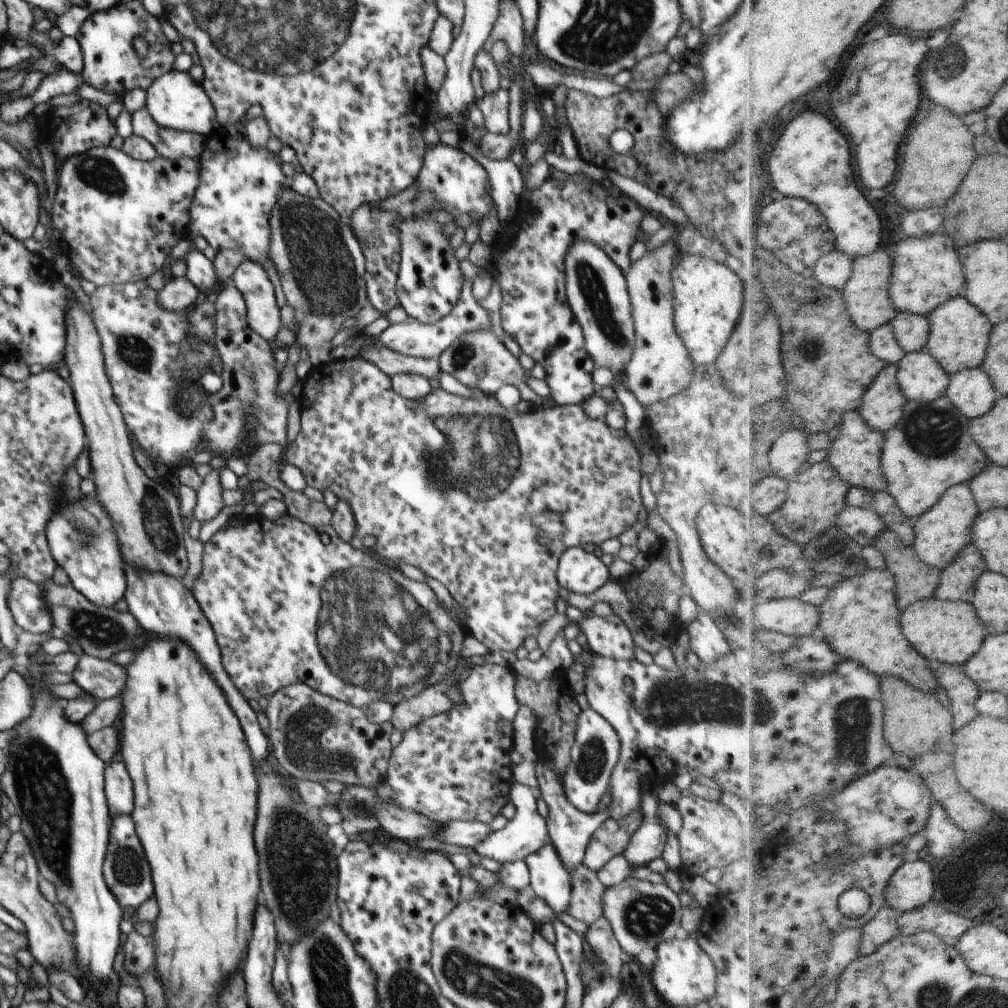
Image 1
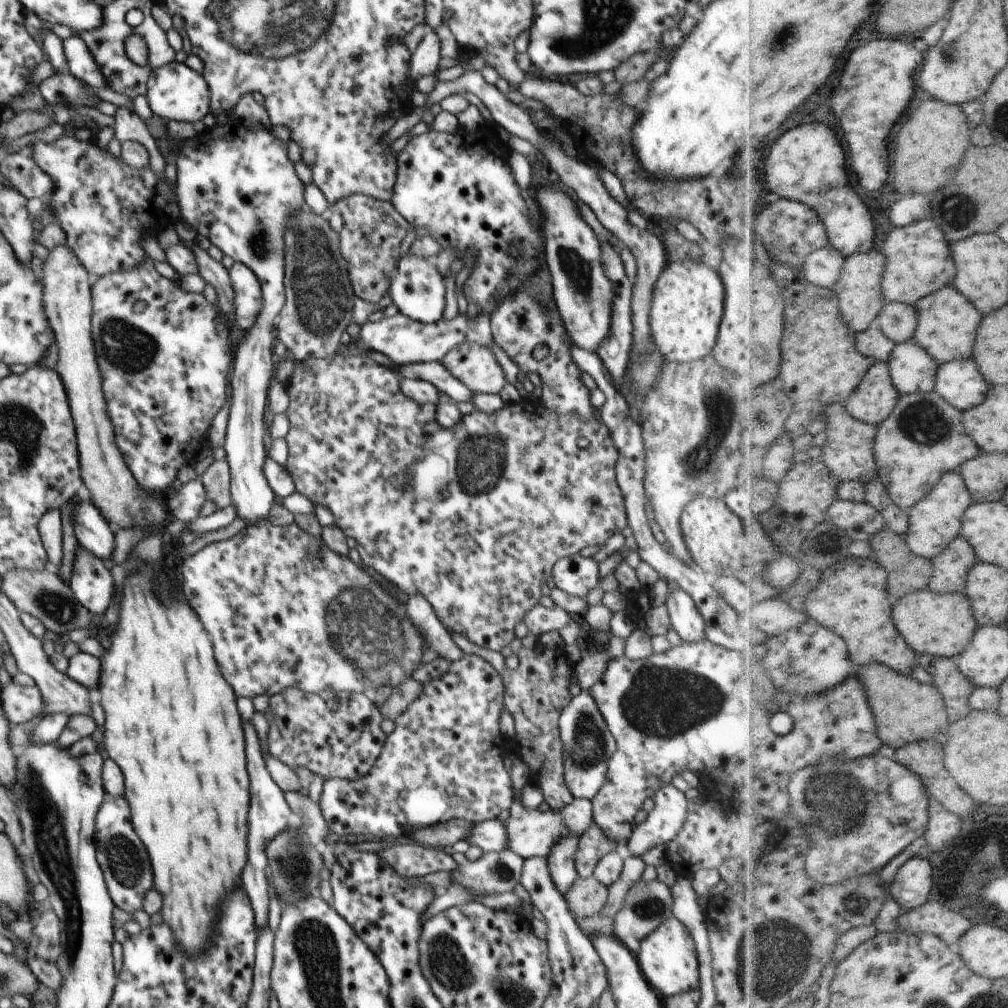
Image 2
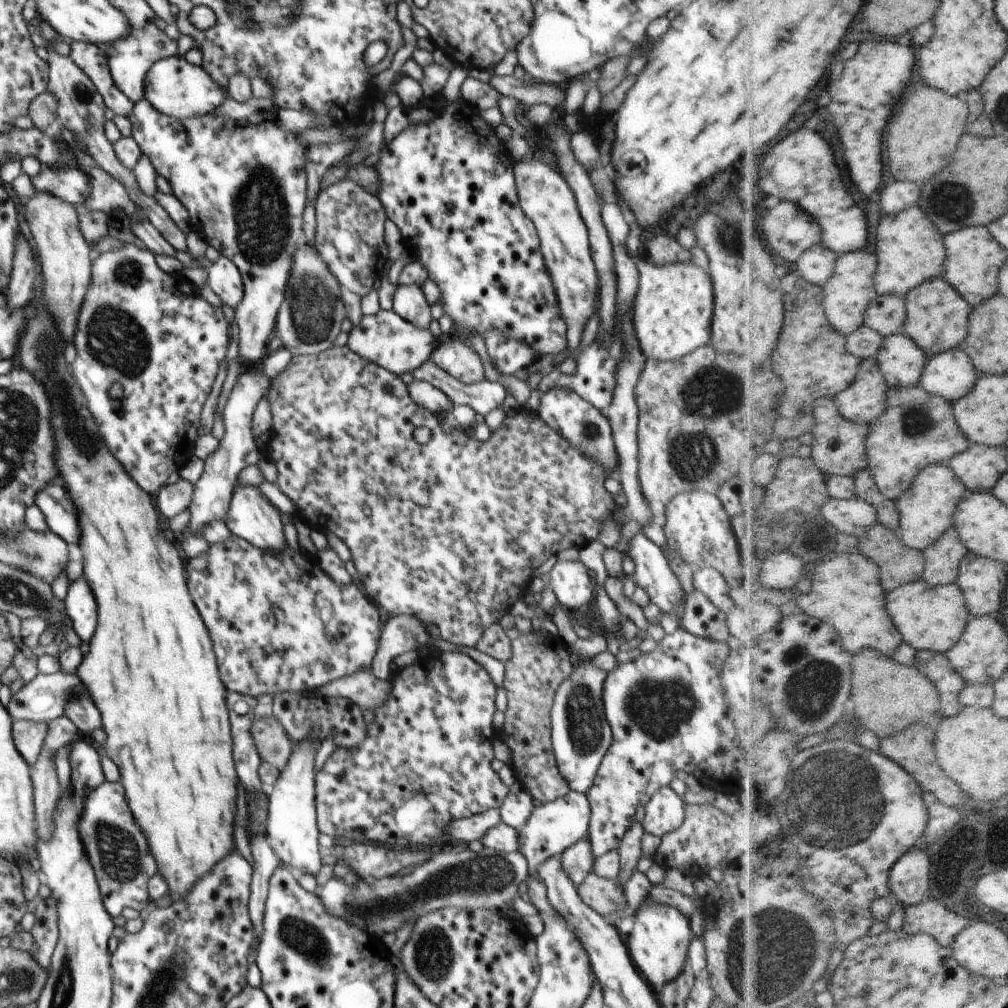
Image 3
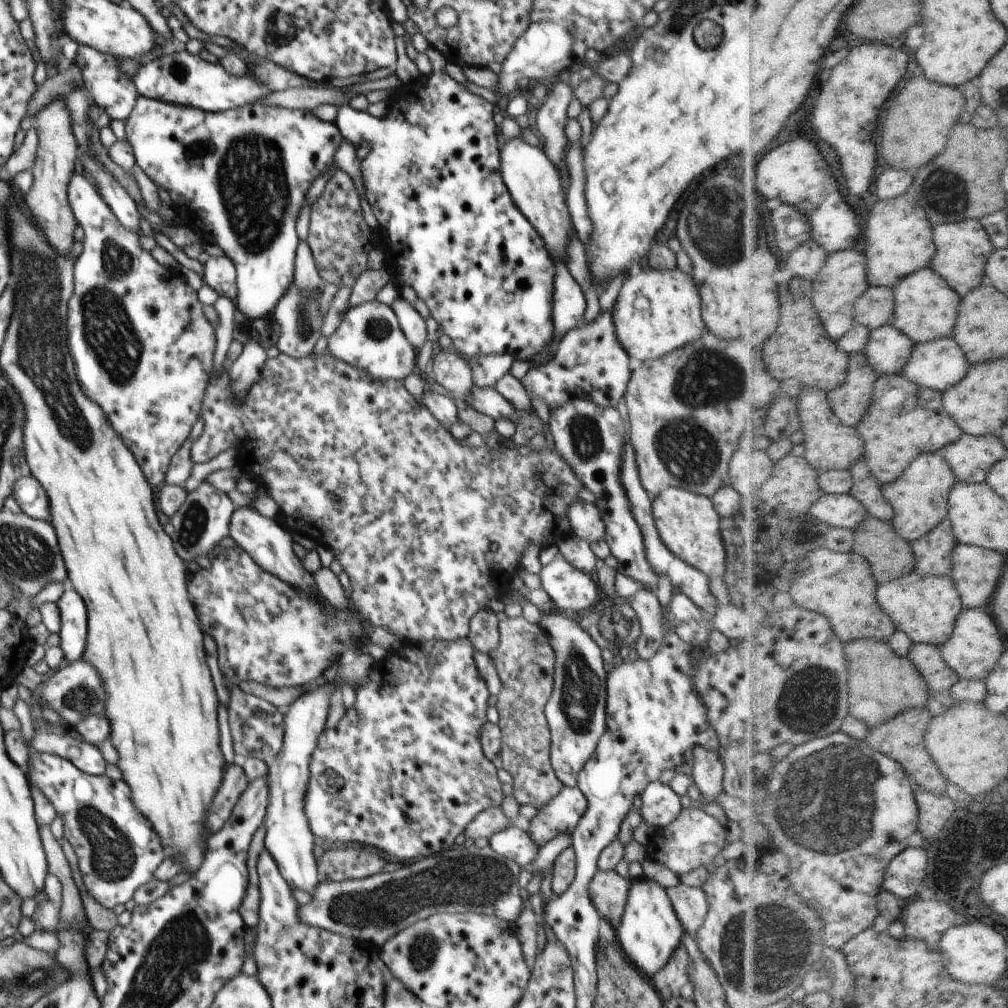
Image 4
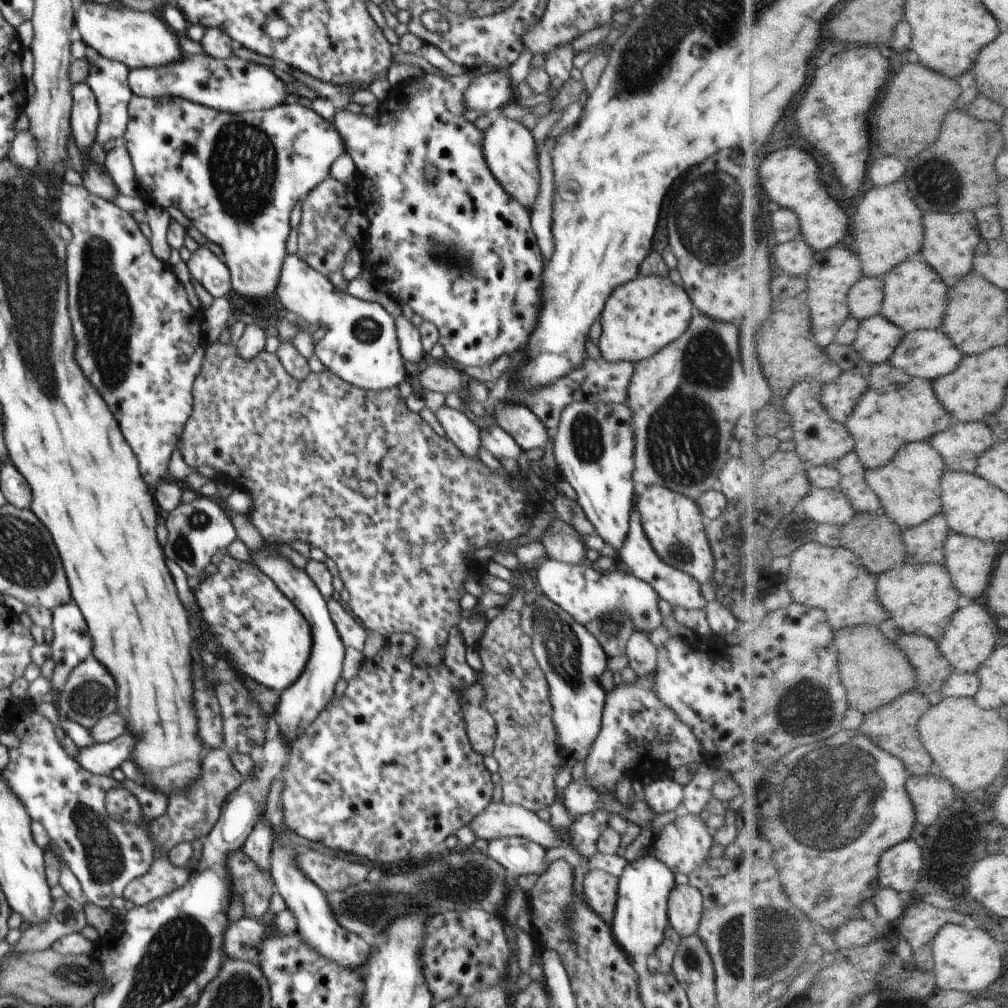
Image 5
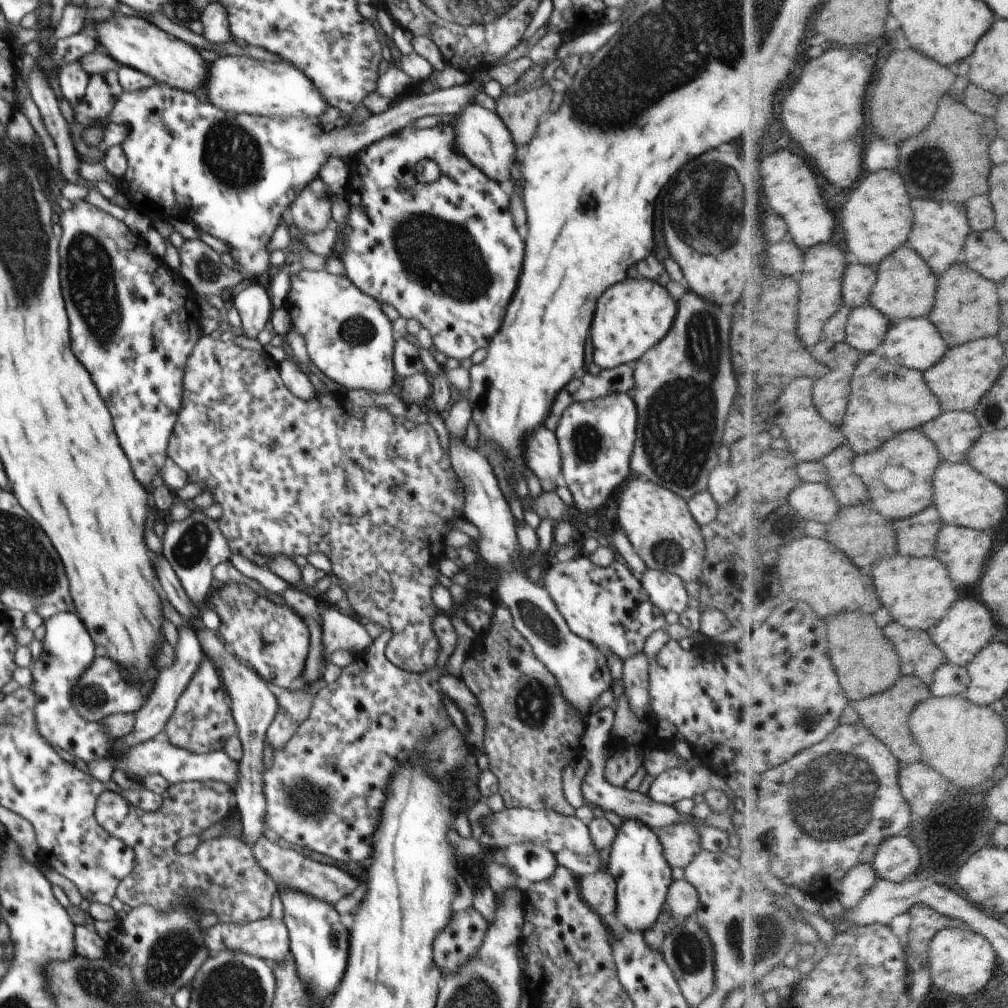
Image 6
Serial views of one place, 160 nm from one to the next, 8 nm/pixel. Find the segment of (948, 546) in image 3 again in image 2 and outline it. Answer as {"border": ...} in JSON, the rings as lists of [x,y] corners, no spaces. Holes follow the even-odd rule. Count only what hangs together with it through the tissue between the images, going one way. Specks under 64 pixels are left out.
{"border":[[[963,535],[951,544],[946,553],[936,557],[935,578],[929,586],[934,592],[967,594],[968,577],[981,561],[975,546]]]}

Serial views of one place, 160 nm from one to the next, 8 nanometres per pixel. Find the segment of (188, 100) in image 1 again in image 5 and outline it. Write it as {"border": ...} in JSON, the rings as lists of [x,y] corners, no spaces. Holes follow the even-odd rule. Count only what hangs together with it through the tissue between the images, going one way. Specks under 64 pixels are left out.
{"border":[[[206,53],[184,55],[167,65],[130,69],[128,84],[141,97],[180,97],[223,113],[245,113],[272,108],[288,95],[285,84],[268,67],[240,57],[217,59]]]}

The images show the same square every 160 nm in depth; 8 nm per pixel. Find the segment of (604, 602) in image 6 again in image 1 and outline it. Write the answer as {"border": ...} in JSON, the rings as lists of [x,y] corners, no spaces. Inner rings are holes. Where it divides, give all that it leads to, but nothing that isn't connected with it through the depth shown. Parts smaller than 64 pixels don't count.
{"border":[[[582,547],[564,550],[556,569],[563,592],[587,595],[607,584],[612,577],[600,557]]]}

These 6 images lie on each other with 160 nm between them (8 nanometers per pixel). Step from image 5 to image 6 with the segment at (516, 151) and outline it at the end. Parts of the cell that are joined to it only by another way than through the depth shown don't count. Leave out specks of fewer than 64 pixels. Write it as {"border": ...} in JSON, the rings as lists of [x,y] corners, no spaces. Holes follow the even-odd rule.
{"border":[[[470,105],[458,115],[455,128],[455,147],[477,166],[488,178],[502,186],[513,184],[513,169],[517,164],[516,143],[512,133],[497,112],[492,112],[480,105]]]}

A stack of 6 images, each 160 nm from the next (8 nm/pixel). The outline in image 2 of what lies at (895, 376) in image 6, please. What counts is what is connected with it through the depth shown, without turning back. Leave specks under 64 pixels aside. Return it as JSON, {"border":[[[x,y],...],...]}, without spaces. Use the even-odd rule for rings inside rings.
{"border":[[[938,391],[902,396],[895,412],[879,427],[875,450],[879,476],[889,488],[894,502],[898,506],[901,506],[905,511],[914,509],[935,492],[936,486],[948,473],[960,472],[962,465],[966,465],[968,461],[978,458],[983,453],[980,445],[968,432],[964,422],[965,411],[954,406]]]}

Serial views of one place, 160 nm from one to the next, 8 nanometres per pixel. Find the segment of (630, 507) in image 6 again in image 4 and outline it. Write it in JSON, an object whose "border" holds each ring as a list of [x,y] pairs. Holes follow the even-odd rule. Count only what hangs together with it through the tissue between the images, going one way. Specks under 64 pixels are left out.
{"border":[[[666,487],[659,492],[657,497],[652,498],[652,502],[656,528],[668,550],[673,552],[681,561],[707,574],[711,580],[722,581],[727,571],[727,554],[720,528],[722,518],[711,499],[701,494],[694,494],[686,489]]]}

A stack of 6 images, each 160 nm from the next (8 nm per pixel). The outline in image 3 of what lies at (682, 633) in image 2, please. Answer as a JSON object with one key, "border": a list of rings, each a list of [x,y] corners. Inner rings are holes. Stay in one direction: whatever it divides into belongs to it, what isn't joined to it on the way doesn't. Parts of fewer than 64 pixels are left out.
{"border":[[[640,532],[631,541],[628,555],[635,562],[633,580],[648,593],[662,614],[675,612],[679,616],[680,628],[686,595],[661,548]]]}

